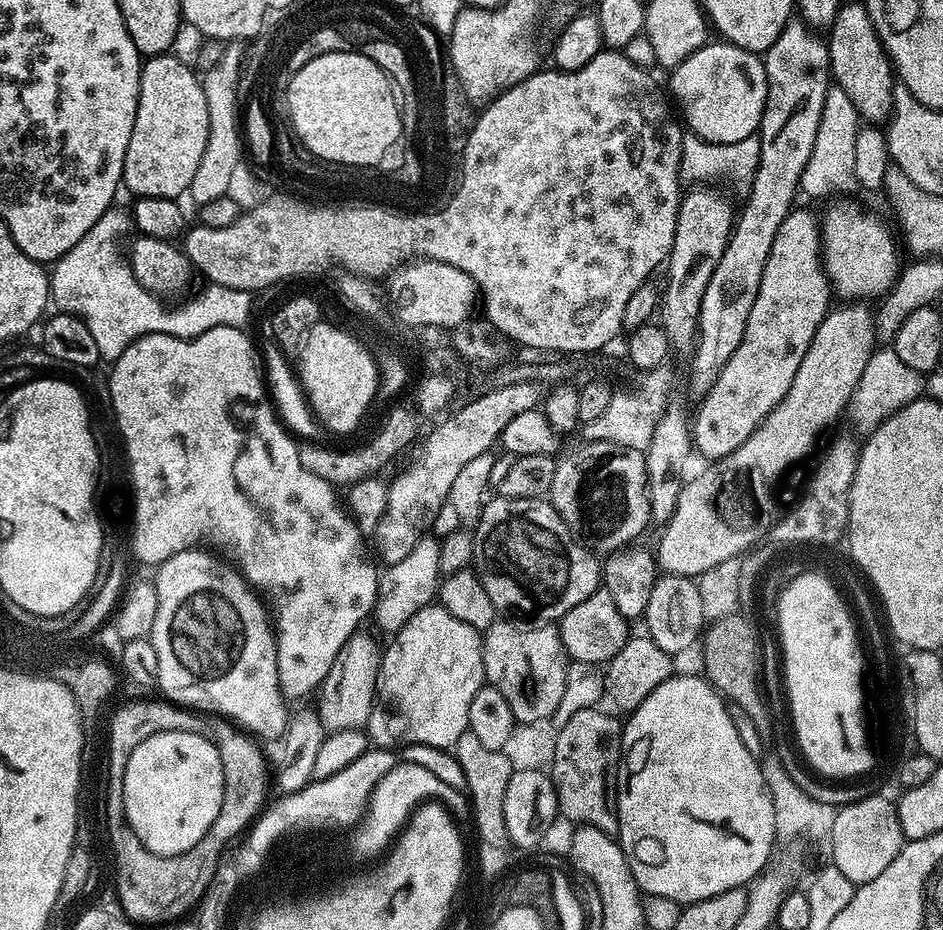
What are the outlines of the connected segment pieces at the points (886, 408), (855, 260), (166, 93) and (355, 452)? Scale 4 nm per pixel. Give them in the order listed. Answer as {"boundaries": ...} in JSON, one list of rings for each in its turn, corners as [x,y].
{"boundaries":[[[[881,347],[879,350],[873,351],[866,370],[862,370],[862,378],[858,378],[858,386],[846,409],[846,420],[849,420],[858,431],[864,432],[863,434],[871,434],[882,421],[894,415],[900,408],[905,408],[910,402],[921,399],[924,391],[925,377],[922,373],[906,366],[906,362],[902,362],[902,358],[898,358],[898,354],[891,347]]],[[[840,200],[832,204],[824,212],[824,220],[820,224],[820,242],[822,245],[822,263],[824,275],[827,277],[831,291],[841,296],[844,302],[868,302],[883,297],[892,289],[896,277],[902,271],[902,263],[896,257],[896,240],[892,232],[872,212],[867,212],[860,204],[847,204]]],[[[172,55],[149,56],[140,69],[138,110],[134,114],[134,130],[130,130],[130,146],[126,146],[122,181],[123,187],[129,188],[136,198],[149,196],[176,200],[180,195],[184,196],[189,191],[191,178],[197,173],[203,151],[206,150],[210,118],[207,116],[201,77],[192,73],[178,57]]],[[[411,407],[392,408],[388,412],[388,417],[384,420],[384,425],[376,432],[376,437],[369,444],[364,444],[361,448],[352,448],[349,452],[339,452],[336,448],[323,448],[319,442],[304,442],[299,445],[302,466],[310,470],[310,474],[318,474],[328,484],[333,486],[351,486],[359,480],[367,480],[380,474],[380,471],[395,458],[399,452],[404,452],[416,440],[416,431],[420,424],[417,413]]]]}

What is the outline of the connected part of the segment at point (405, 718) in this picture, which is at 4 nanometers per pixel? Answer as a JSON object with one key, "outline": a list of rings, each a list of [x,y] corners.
{"outline":[[[433,602],[425,606],[422,610],[418,610],[418,614],[414,614],[414,618],[410,618],[410,622],[406,622],[406,626],[402,626],[402,630],[395,633],[394,640],[396,640],[396,645],[394,645],[393,648],[385,647],[380,658],[378,682],[376,683],[377,703],[372,707],[372,713],[366,725],[369,741],[371,741],[375,747],[391,748],[393,750],[403,749],[409,744],[438,746],[439,748],[449,750],[455,749],[458,738],[462,738],[462,734],[468,731],[470,702],[474,702],[474,694],[478,694],[478,690],[485,687],[486,684],[484,679],[484,642],[481,629],[475,628],[474,626],[466,626],[466,622],[454,618],[454,614],[450,614],[450,610],[446,610],[443,604]]]}

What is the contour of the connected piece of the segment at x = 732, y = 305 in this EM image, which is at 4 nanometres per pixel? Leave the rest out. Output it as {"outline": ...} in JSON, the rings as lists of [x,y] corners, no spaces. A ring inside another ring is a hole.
{"outline":[[[798,18],[789,20],[788,24],[782,30],[782,34],[778,34],[778,38],[774,38],[774,42],[768,47],[767,52],[763,53],[764,73],[766,74],[766,82],[768,89],[766,90],[766,102],[764,103],[764,113],[760,119],[758,135],[760,137],[760,157],[758,158],[758,166],[756,172],[750,181],[750,189],[752,188],[748,202],[744,206],[744,210],[735,217],[732,234],[728,237],[728,245],[722,254],[722,258],[718,262],[718,266],[714,266],[714,274],[710,274],[710,282],[706,282],[706,294],[702,294],[702,306],[700,307],[700,323],[698,325],[698,339],[695,341],[694,349],[696,353],[692,356],[692,369],[688,372],[688,392],[693,396],[696,402],[704,399],[704,396],[714,386],[714,382],[718,382],[718,374],[722,374],[722,366],[726,366],[726,362],[730,362],[730,354],[734,354],[734,350],[738,350],[738,342],[742,342],[742,334],[746,334],[746,318],[750,318],[750,309],[754,307],[754,298],[758,298],[758,286],[762,286],[762,270],[766,270],[766,258],[770,258],[770,246],[774,246],[774,238],[778,234],[778,226],[782,226],[782,222],[788,217],[788,213],[793,211],[792,204],[798,197],[800,189],[800,179],[802,172],[806,169],[806,164],[810,160],[811,151],[814,150],[814,140],[818,133],[819,120],[822,118],[822,106],[826,98],[827,90],[830,85],[830,69],[828,67],[828,45],[823,39],[818,40],[817,36],[804,22]]]}

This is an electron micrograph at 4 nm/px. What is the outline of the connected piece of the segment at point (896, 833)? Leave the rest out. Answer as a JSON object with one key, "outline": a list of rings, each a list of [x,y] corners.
{"outline":[[[873,794],[845,804],[834,821],[833,854],[831,863],[854,885],[862,885],[878,878],[894,858],[903,850],[906,841],[900,825],[900,814],[895,803],[884,796]]]}

